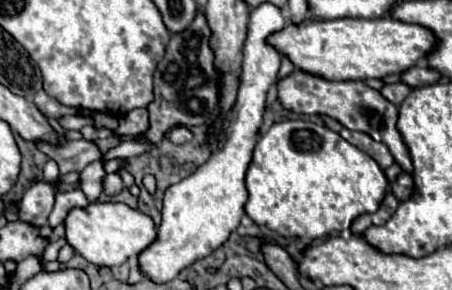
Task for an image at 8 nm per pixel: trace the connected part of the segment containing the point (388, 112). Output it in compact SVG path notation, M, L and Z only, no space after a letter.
M294 71L290 77L284 77L282 81L276 83L278 87L278 99L282 101L284 107L296 111L296 113L306 113L306 115L330 115L332 119L340 121L346 129L358 129L368 133L368 121L380 131L382 143L390 149L394 155L396 163L406 171L412 173L412 157L408 153L408 147L396 127L398 121L398 109L390 101L386 101L376 89L370 89L362 81L326 81L316 75L304 73L304 71Z

